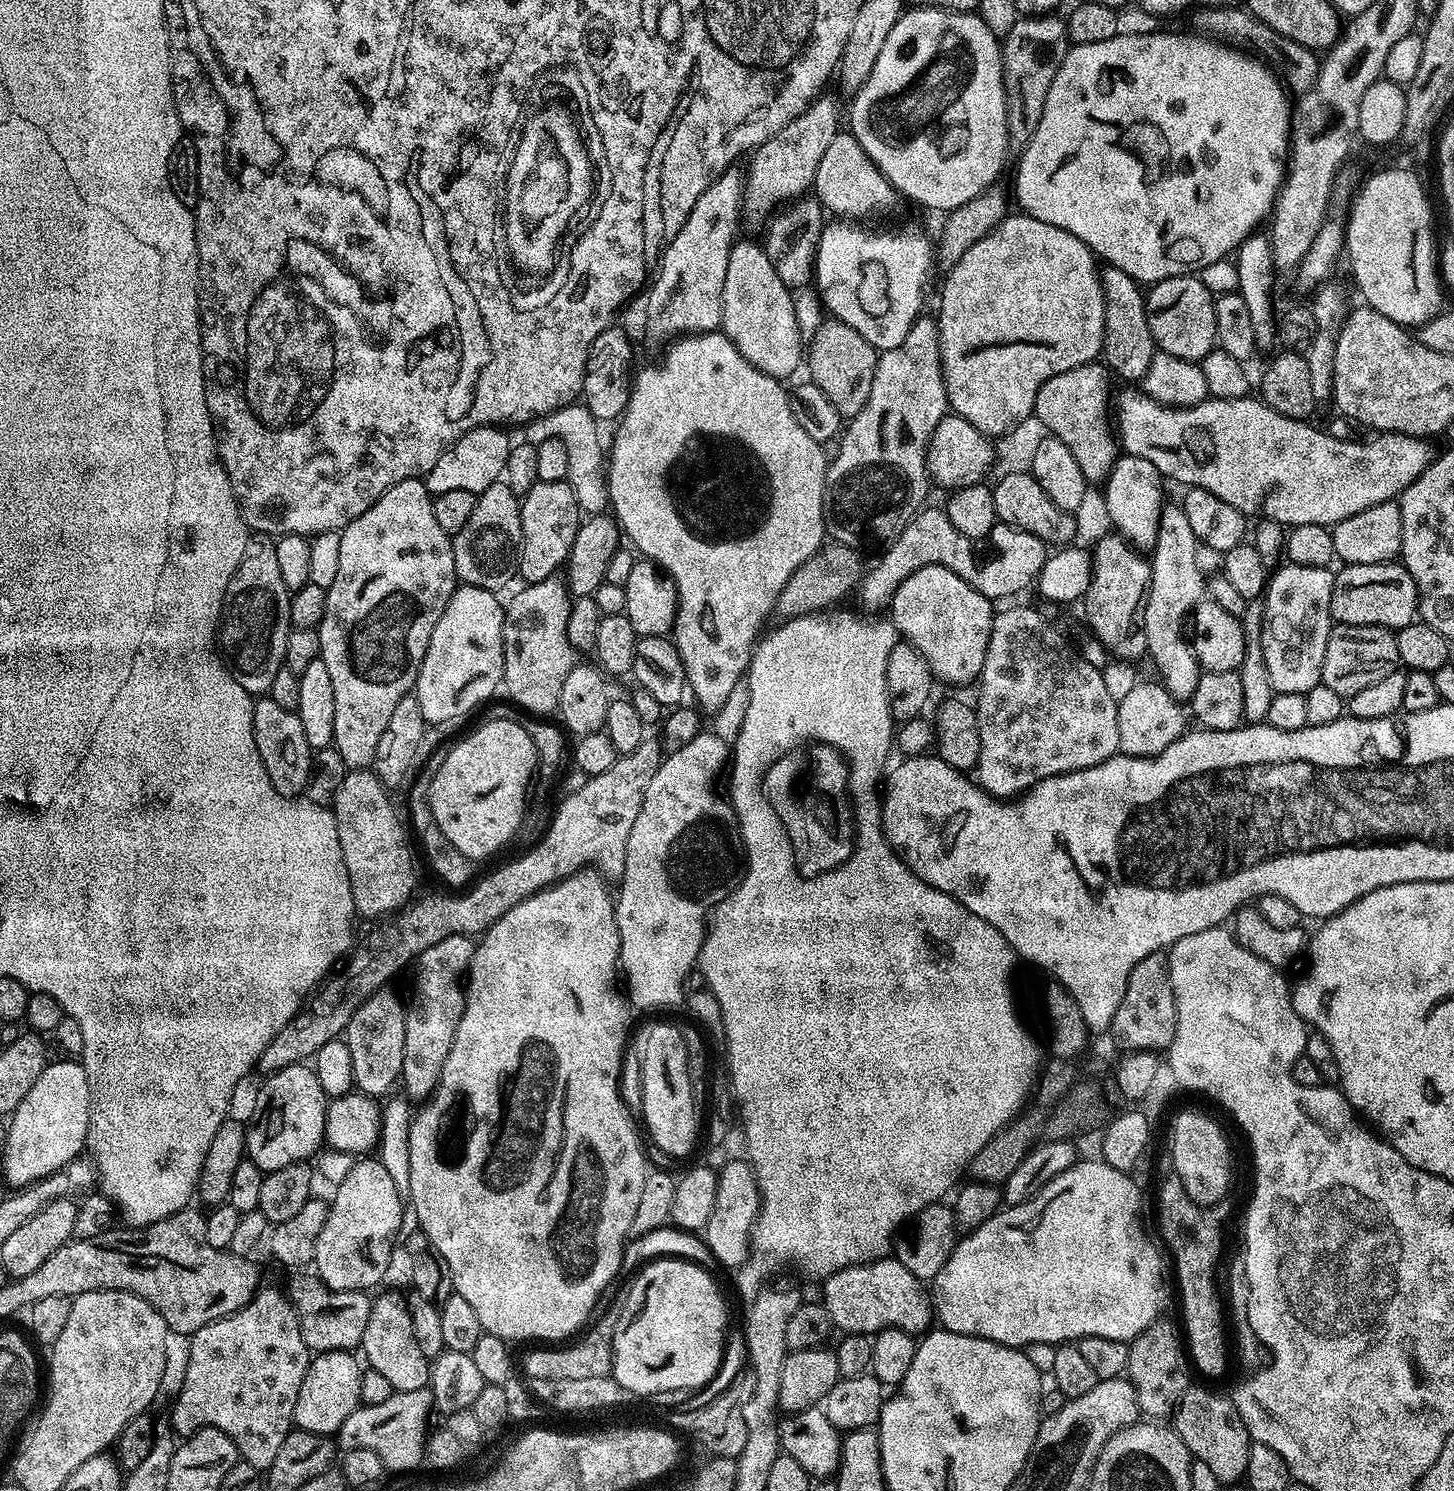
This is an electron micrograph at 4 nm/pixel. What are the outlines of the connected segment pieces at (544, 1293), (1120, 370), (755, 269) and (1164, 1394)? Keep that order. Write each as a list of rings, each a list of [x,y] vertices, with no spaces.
[[[581,868],[573,876],[559,880],[557,884],[518,902],[518,906],[506,910],[502,918],[498,918],[482,933],[466,973],[464,1013],[458,1022],[450,1054],[446,1054],[435,1090],[417,1107],[421,1108],[417,1110],[416,1117],[411,1117],[408,1125],[410,1198],[418,1214],[420,1232],[429,1240],[427,1243],[431,1251],[440,1257],[447,1268],[454,1291],[462,1294],[466,1303],[477,1312],[478,1322],[484,1327],[485,1333],[500,1336],[509,1342],[564,1342],[575,1337],[588,1324],[588,1315],[594,1302],[598,1301],[604,1290],[613,1287],[612,1279],[621,1275],[624,1248],[632,1232],[642,1186],[650,1170],[650,1164],[644,1161],[640,1136],[632,1125],[632,1116],[619,1092],[620,1063],[624,1060],[624,1039],[628,1036],[630,1008],[621,989],[620,992],[616,989],[620,939],[614,896],[608,893],[608,885],[609,881],[595,868]]]
[[[1111,266],[1101,271],[1100,281],[1104,287],[1106,302],[1103,363],[1113,377],[1121,376],[1124,380],[1143,381],[1146,370],[1150,370],[1152,357],[1158,351],[1154,338],[1150,334],[1145,293],[1141,285],[1134,278],[1130,278],[1130,274]]]
[[[740,239],[733,243],[726,266],[726,282],[722,282],[720,328],[746,362],[777,378],[790,375],[799,364],[801,367],[806,352],[795,321],[793,297],[782,278],[778,278],[778,270],[774,270],[774,262],[766,254],[763,243]]]
[[[1158,1318],[1142,1334],[1128,1344],[1127,1379],[1131,1380],[1138,1394],[1141,1413],[1148,1418],[1171,1417],[1175,1413],[1182,1394],[1190,1386],[1190,1357],[1182,1339],[1181,1329],[1177,1321]]]

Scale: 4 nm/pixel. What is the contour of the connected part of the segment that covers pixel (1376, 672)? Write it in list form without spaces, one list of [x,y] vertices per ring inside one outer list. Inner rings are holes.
[[[1346,625],[1333,627],[1326,642],[1326,658],[1322,658],[1320,683],[1330,686],[1339,696],[1349,697],[1358,690],[1371,686],[1386,678],[1386,674],[1397,671],[1400,659],[1395,635],[1379,625]]]

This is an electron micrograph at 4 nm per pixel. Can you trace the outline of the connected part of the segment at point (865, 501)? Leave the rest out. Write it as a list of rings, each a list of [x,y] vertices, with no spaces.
[[[927,314],[916,317],[916,321],[910,326],[910,334],[898,342],[898,346],[883,349],[876,357],[876,369],[874,370],[874,386],[870,386],[870,398],[866,398],[866,406],[858,410],[856,416],[847,421],[846,427],[840,436],[841,450],[838,458],[828,465],[828,473],[824,479],[824,531],[837,544],[851,544],[861,546],[868,544],[871,540],[877,540],[880,546],[887,545],[896,539],[898,534],[914,519],[916,513],[925,507],[924,499],[928,496],[930,489],[930,477],[928,474],[928,440],[934,434],[938,422],[942,417],[949,415],[948,395],[944,389],[944,375],[940,369],[940,325],[935,319],[932,320]]]

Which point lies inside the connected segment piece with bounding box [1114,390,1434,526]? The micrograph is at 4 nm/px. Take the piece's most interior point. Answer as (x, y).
(1258, 460)

